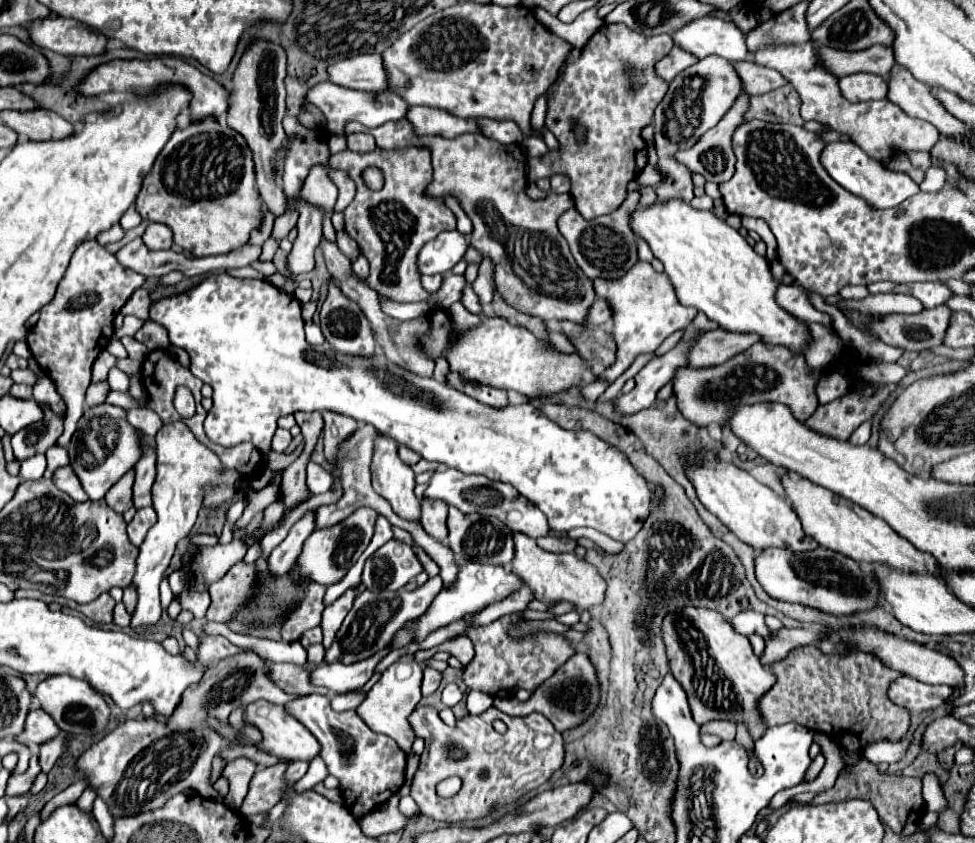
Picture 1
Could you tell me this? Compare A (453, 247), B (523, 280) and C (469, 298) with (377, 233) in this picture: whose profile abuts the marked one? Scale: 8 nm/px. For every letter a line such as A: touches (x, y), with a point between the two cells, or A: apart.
A: touches (425, 244)
B: touches (432, 170)
C: touches (462, 292)

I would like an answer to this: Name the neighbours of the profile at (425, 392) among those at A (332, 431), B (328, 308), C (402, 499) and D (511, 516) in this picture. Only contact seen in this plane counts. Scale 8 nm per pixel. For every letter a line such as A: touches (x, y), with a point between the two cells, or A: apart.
A: touches (341, 413)
B: touches (353, 354)
C: touches (392, 438)
D: touches (507, 483)

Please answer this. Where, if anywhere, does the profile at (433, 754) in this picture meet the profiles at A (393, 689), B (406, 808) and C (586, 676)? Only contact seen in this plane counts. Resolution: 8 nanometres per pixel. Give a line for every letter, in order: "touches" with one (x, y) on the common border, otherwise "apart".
A: touches (411, 724)
B: touches (415, 801)
C: touches (527, 715)

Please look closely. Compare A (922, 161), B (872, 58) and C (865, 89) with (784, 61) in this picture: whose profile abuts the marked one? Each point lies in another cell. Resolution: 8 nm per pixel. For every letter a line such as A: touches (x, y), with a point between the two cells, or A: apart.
A: touches (917, 151)
B: touches (822, 65)
C: touches (842, 93)

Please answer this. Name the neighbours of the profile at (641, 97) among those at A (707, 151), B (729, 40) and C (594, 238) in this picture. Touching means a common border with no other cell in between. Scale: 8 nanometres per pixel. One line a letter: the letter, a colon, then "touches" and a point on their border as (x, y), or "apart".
A: apart
B: touches (672, 38)
C: touches (603, 214)

